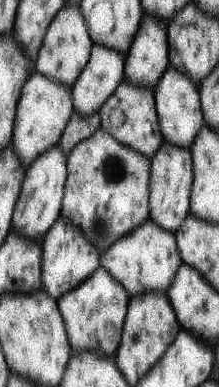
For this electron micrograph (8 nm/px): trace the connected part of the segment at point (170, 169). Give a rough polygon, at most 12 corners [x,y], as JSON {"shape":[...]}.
{"shape":[[167,141],[152,156],[150,217],[176,232],[190,213],[194,160]]}

